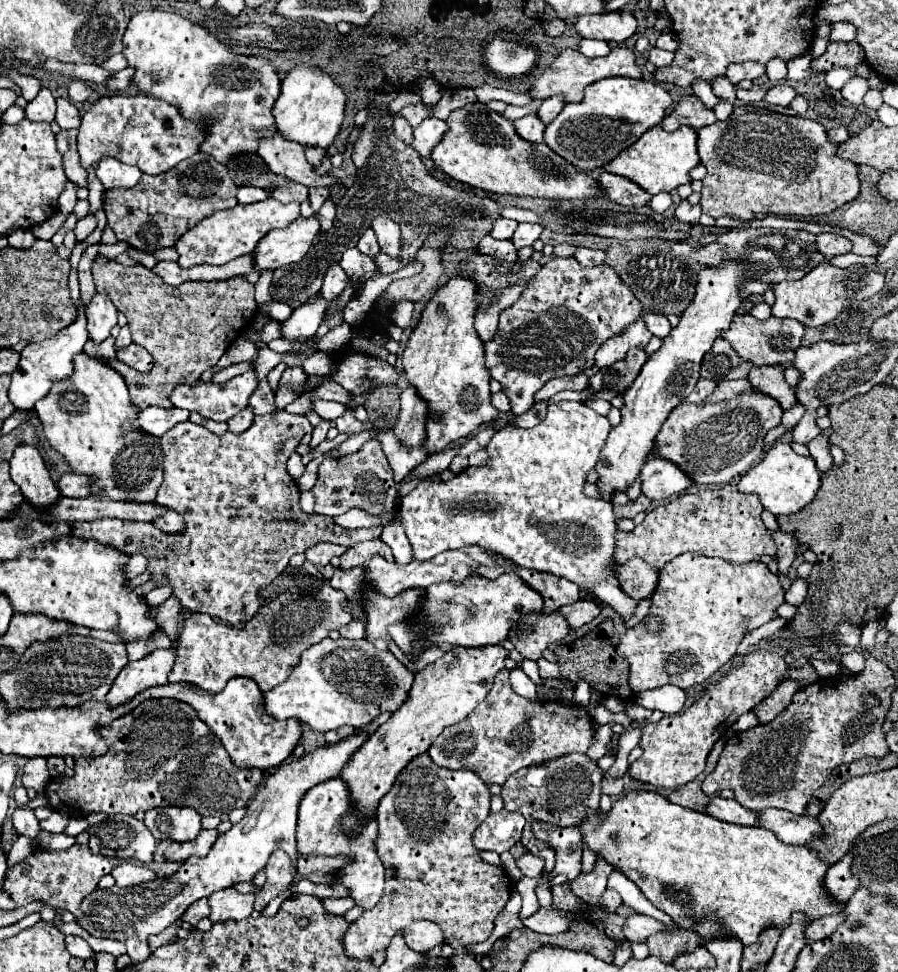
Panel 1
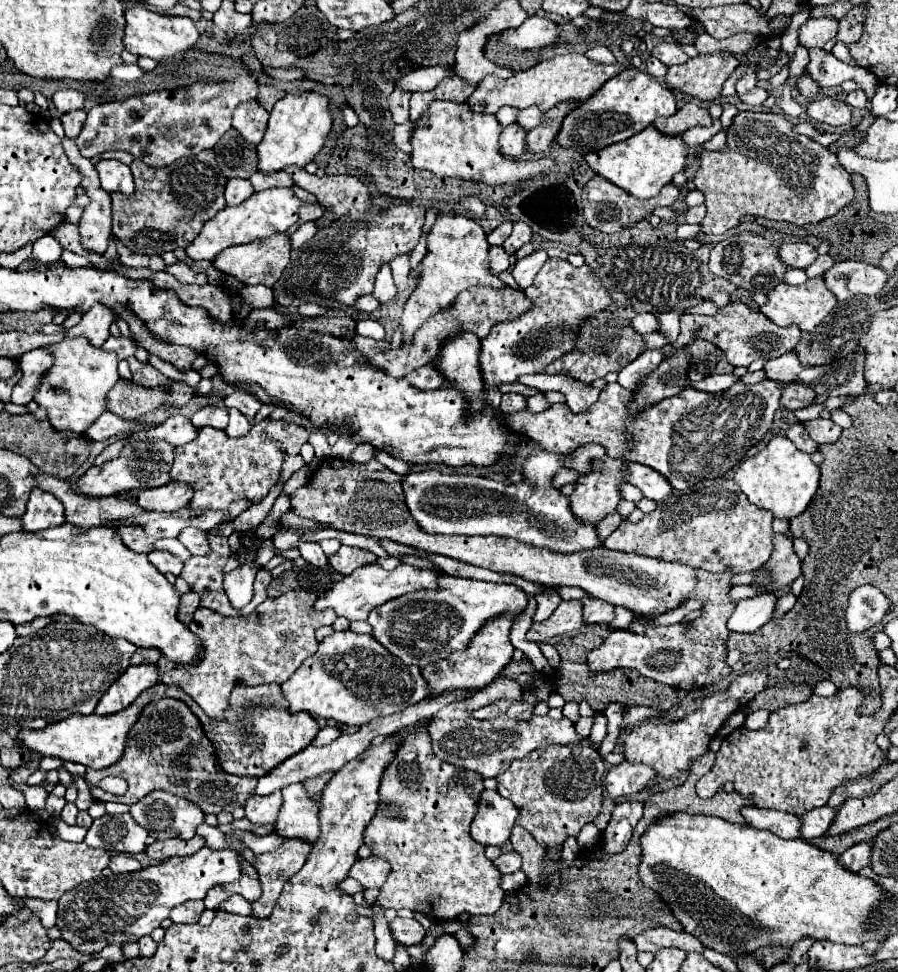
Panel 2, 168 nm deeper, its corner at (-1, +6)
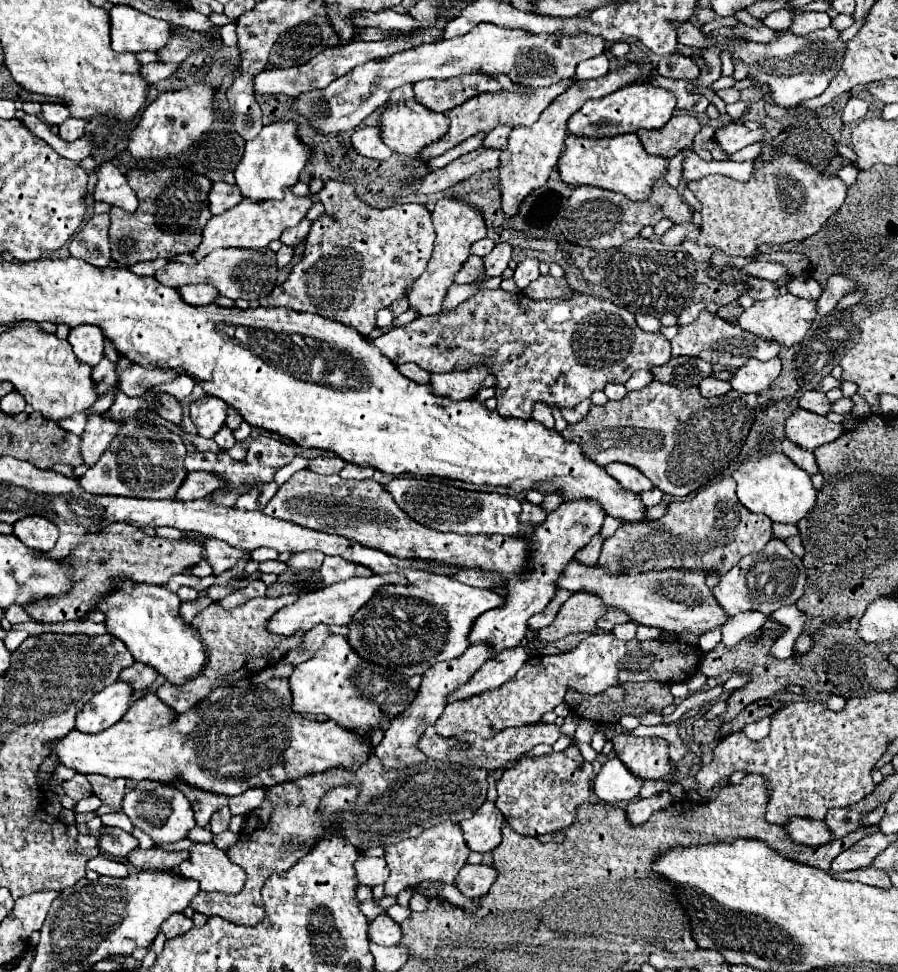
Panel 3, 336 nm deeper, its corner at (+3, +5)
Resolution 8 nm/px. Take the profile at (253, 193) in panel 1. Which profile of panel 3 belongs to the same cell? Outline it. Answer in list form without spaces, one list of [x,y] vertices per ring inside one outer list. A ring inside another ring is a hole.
[[[226,182],[212,184],[212,190],[208,194],[208,208],[214,216],[222,214],[224,210],[230,210],[238,202],[242,200],[240,200],[240,192],[236,192],[236,184],[226,184]]]

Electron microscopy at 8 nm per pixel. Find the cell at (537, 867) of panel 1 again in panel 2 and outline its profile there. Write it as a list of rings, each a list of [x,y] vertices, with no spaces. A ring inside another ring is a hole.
[[[508,851],[502,853],[498,859],[494,859],[494,863],[500,869],[500,873],[516,873],[522,867],[522,857],[516,851]]]

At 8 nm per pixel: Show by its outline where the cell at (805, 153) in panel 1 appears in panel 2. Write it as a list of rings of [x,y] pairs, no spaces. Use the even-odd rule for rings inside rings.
[[[742,111],[738,113],[734,119],[732,119],[732,125],[726,129],[726,149],[724,151],[702,151],[702,165],[694,177],[694,185],[698,191],[704,193],[706,201],[706,217],[702,221],[702,233],[714,233],[714,235],[722,235],[726,233],[728,229],[736,227],[740,223],[740,219],[744,215],[754,215],[754,217],[766,217],[766,219],[772,219],[772,221],[788,221],[788,223],[794,223],[794,225],[806,225],[806,223],[818,223],[826,217],[832,217],[836,215],[842,207],[846,207],[852,199],[854,199],[854,187],[852,187],[852,181],[850,181],[850,173],[838,163],[836,155],[828,149],[828,147],[822,147],[820,143],[816,143],[814,139],[798,133],[794,129],[794,123],[788,121],[784,115],[774,115],[774,113],[756,113],[756,111]]]

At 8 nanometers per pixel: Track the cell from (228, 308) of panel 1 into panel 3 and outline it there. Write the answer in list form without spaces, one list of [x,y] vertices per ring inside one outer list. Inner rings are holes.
[[[92,414],[88,418],[88,424],[80,436],[80,452],[82,452],[82,462],[86,466],[94,466],[100,460],[110,442],[116,438],[118,428],[120,424],[104,420],[100,414]]]

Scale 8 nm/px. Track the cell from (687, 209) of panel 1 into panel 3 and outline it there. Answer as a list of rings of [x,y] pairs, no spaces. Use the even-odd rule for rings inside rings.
[[[678,224],[678,226],[672,226],[666,234],[662,234],[660,242],[664,246],[676,246],[676,244],[682,244],[686,238],[696,238],[698,234],[700,230],[694,224]]]

